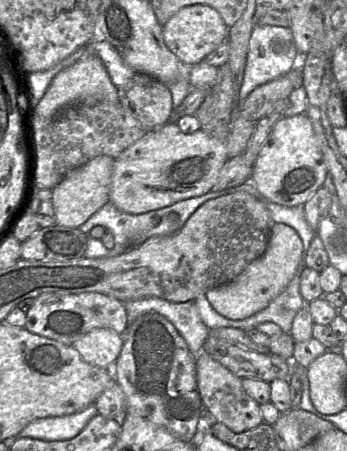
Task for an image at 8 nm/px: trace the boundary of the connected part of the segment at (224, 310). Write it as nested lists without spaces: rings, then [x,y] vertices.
[[[275,223],[272,226],[267,248],[262,256],[254,260],[233,281],[208,289],[206,298],[213,309],[225,318],[232,320],[246,319],[265,309],[288,286],[294,277],[303,253],[303,243],[298,233],[290,226],[283,223]]]

